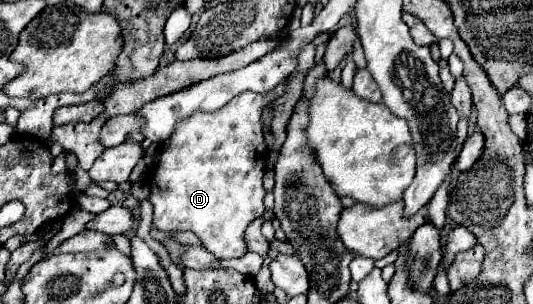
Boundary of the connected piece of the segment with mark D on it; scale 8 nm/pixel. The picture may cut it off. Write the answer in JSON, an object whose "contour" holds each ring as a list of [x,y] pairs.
{"contour":[[[280,86],[280,90],[276,90],[276,94],[270,94],[268,98],[260,98],[260,94],[252,94],[252,92],[244,92],[244,94],[238,94],[236,98],[232,98],[226,106],[222,106],[220,110],[214,110],[214,112],[194,112],[190,114],[188,118],[182,118],[178,124],[176,124],[176,130],[170,134],[170,138],[164,142],[162,146],[162,152],[160,152],[160,164],[154,168],[154,172],[150,174],[150,202],[154,206],[154,226],[158,230],[164,230],[164,232],[182,232],[182,230],[190,230],[194,232],[202,246],[214,254],[216,258],[242,258],[248,248],[246,248],[246,240],[244,240],[244,230],[248,228],[248,224],[256,218],[260,218],[264,214],[264,188],[262,188],[262,176],[264,176],[264,156],[266,156],[266,146],[264,146],[264,136],[262,136],[262,108],[266,104],[270,104],[274,98],[278,98],[280,94],[284,92],[284,86]]]}

